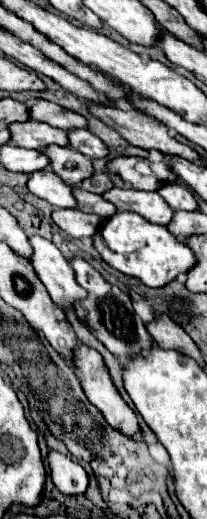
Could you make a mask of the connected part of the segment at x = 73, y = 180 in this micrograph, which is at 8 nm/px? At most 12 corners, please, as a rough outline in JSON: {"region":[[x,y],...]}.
{"region":[[48,146],[54,174],[78,186],[94,174],[92,160],[72,148]]}

